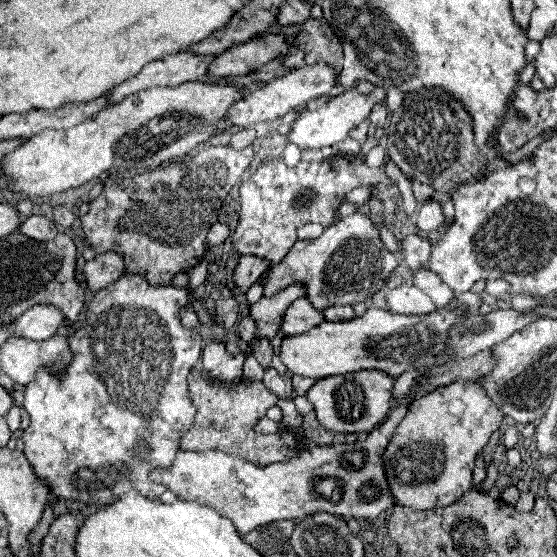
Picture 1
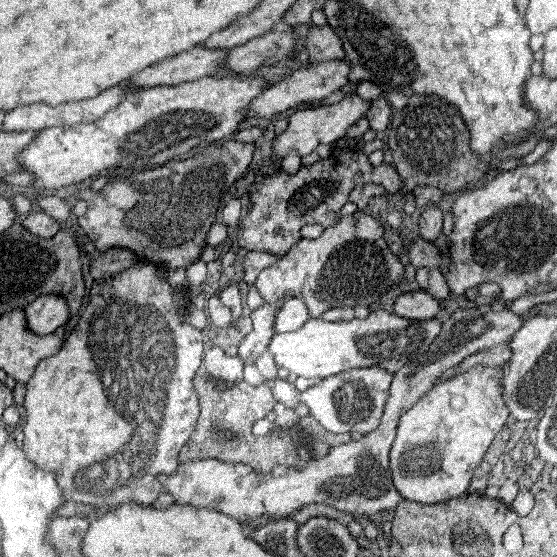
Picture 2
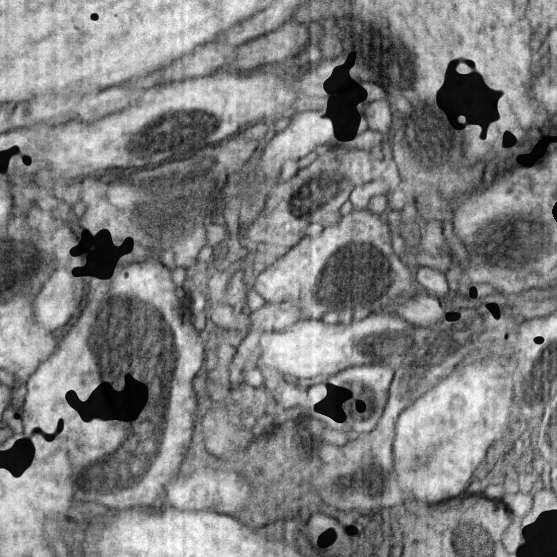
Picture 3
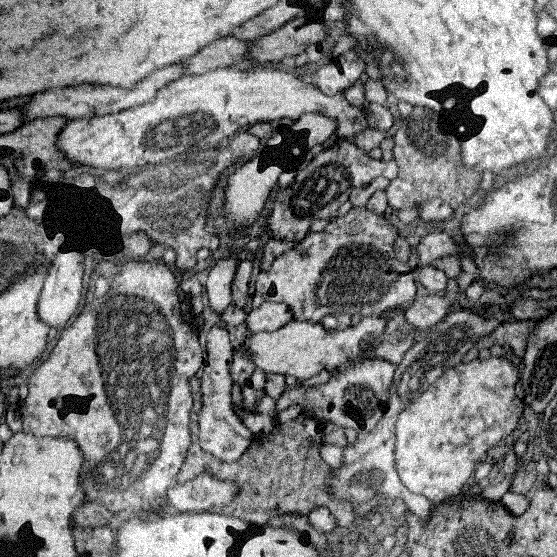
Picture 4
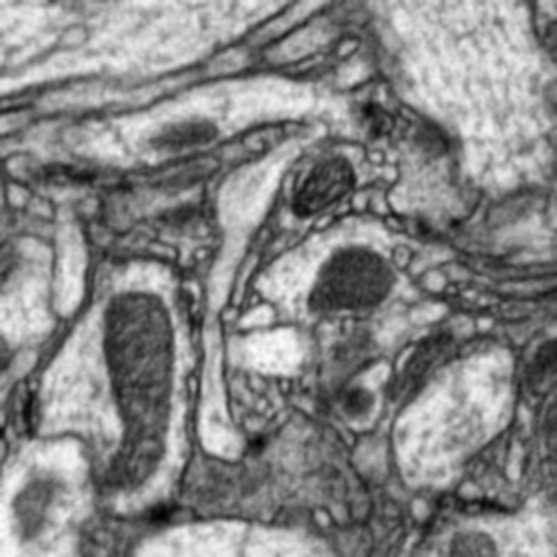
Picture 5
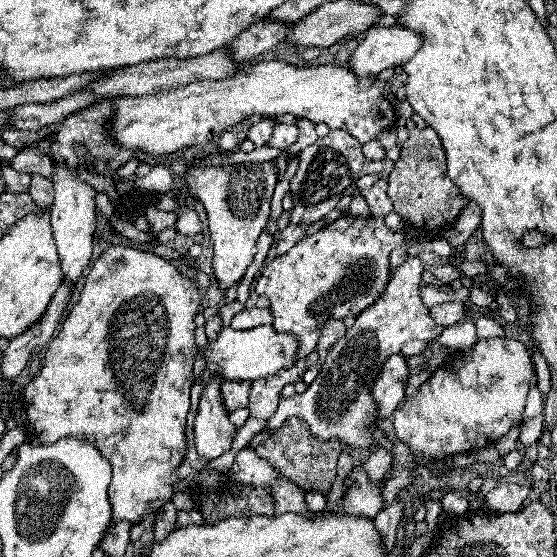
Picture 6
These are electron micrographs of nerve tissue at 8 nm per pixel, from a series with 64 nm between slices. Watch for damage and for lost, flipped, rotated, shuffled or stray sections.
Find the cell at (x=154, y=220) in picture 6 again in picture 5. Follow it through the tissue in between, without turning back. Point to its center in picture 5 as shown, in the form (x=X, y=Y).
(x=138, y=239)

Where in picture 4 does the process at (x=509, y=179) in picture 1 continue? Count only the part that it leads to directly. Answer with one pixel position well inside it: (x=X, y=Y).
(x=515, y=233)

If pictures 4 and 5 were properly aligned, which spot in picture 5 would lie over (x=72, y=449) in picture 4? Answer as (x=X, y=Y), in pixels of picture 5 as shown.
(x=76, y=450)

